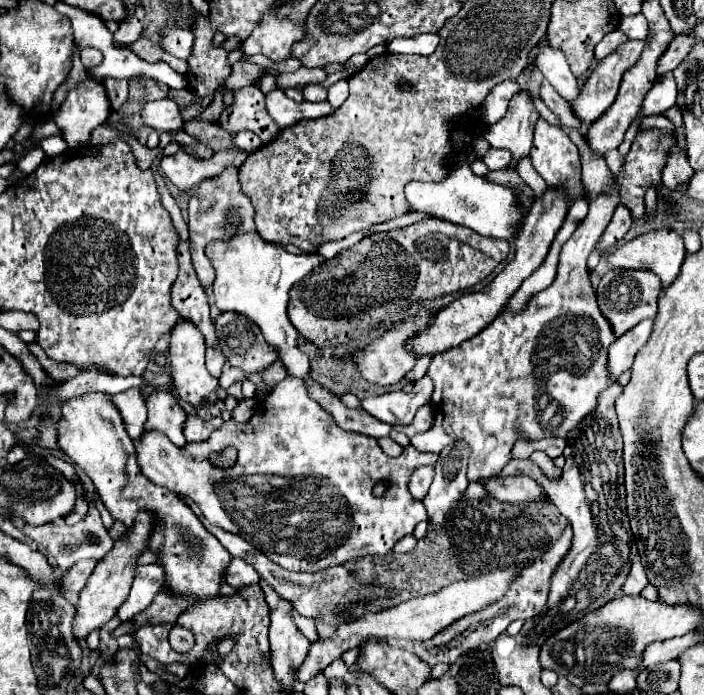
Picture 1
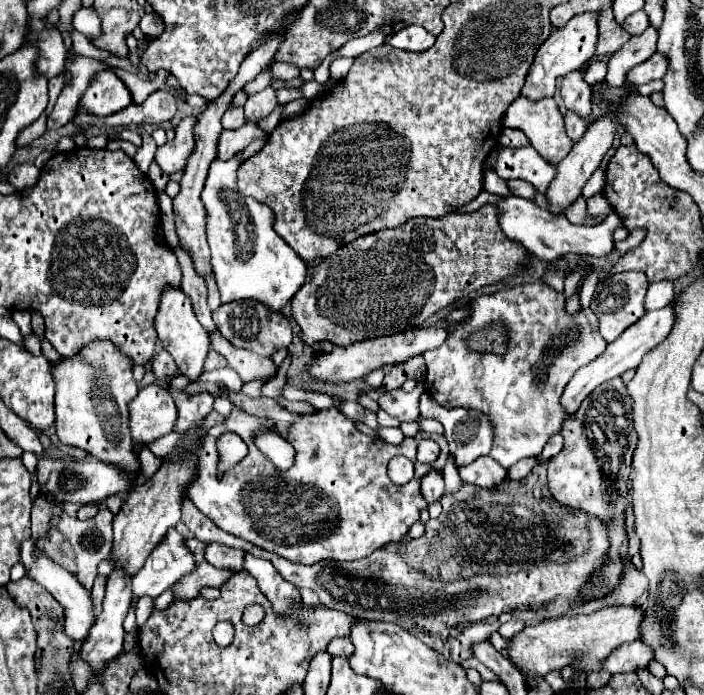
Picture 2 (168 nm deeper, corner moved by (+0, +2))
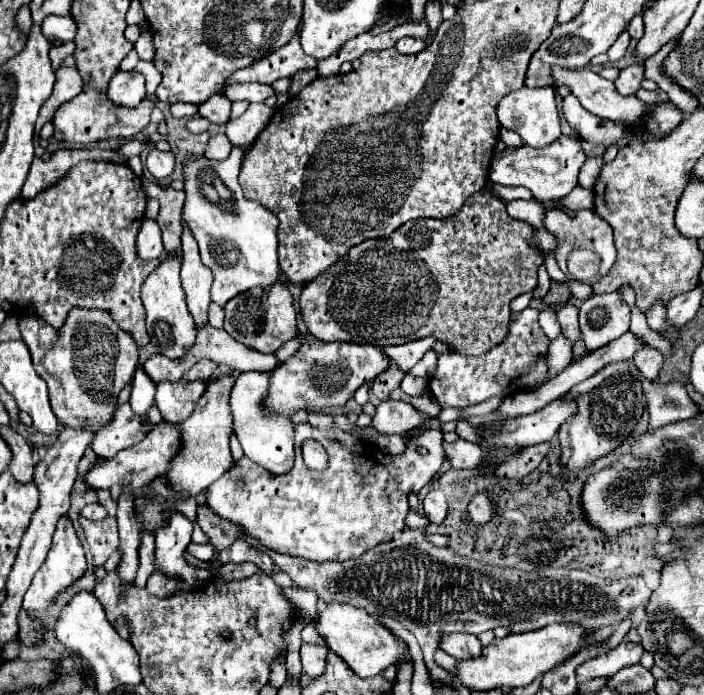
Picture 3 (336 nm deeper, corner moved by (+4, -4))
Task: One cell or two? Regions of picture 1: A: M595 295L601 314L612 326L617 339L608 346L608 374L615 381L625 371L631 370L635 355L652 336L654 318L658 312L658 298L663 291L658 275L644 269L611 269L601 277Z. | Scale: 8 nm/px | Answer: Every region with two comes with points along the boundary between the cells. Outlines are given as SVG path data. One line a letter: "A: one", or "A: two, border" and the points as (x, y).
A: two, border (653, 318), (643, 318), (617, 338)

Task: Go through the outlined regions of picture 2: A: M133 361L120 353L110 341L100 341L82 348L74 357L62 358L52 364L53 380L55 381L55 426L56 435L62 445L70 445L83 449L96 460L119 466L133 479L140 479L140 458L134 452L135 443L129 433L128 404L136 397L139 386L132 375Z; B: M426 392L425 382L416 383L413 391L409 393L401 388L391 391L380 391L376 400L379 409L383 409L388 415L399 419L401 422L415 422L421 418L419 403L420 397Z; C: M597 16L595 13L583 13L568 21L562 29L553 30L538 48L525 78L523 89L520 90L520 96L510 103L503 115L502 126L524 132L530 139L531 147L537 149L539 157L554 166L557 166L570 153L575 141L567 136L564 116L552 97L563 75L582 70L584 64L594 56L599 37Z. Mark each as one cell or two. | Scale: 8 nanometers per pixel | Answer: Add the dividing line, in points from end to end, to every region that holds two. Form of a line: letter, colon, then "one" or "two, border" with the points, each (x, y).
A: one
B: one
C: two, border (520, 96), (532, 101), (537, 101), (547, 96), (551, 98)

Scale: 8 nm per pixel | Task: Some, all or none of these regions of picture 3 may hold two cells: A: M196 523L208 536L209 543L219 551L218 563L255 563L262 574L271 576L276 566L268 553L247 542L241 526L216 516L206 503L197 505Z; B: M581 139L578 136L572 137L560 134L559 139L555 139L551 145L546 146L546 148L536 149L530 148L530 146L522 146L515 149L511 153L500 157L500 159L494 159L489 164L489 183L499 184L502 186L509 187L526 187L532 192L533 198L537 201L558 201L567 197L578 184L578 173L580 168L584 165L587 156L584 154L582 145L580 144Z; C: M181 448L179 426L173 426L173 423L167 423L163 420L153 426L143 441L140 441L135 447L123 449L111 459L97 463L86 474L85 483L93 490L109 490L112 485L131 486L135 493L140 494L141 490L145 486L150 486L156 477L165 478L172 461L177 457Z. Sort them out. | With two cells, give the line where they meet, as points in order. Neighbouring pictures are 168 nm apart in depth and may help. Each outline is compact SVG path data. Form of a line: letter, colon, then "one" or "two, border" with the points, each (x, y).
A: two, border (243, 537), (237, 538), (225, 549), (219, 551)
B: one
C: one

